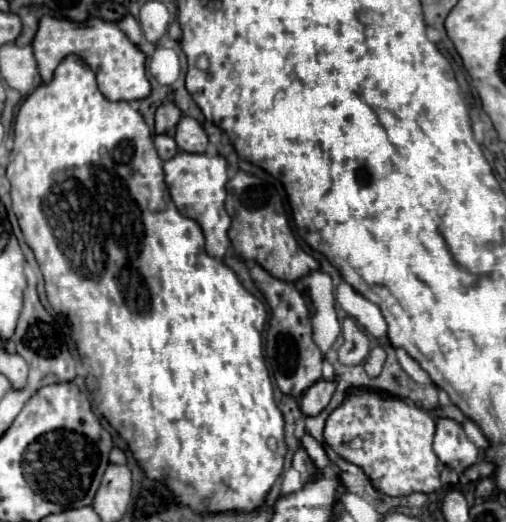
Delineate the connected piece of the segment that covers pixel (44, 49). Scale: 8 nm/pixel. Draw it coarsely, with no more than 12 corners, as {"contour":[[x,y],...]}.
{"contour":[[42,17],[42,81],[74,53],[110,101],[150,95],[146,55],[114,21]]}

